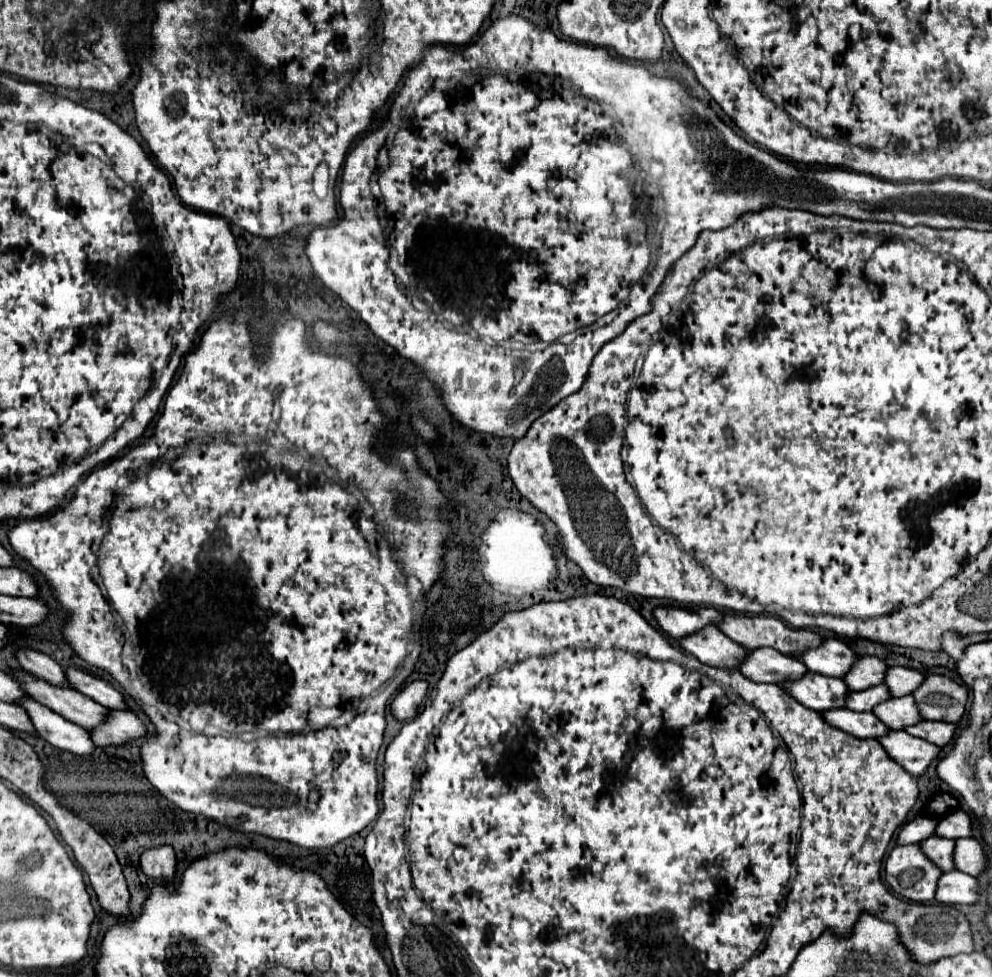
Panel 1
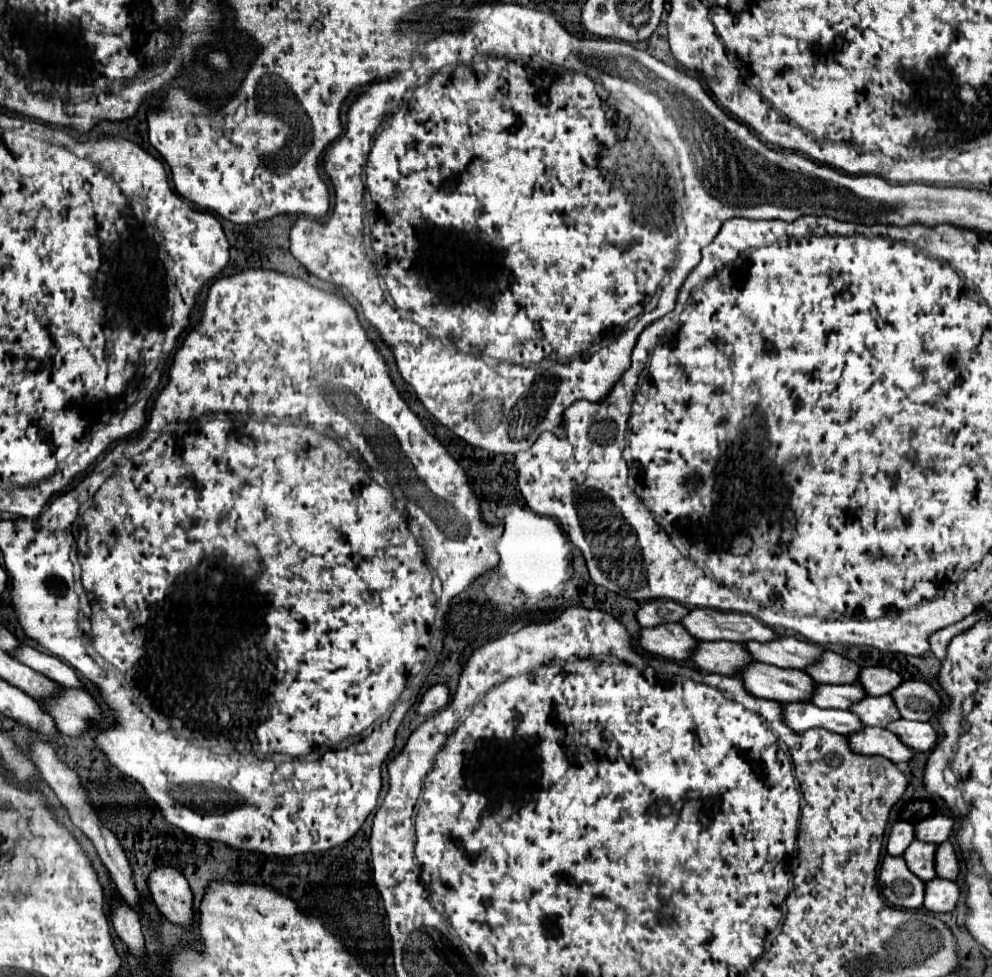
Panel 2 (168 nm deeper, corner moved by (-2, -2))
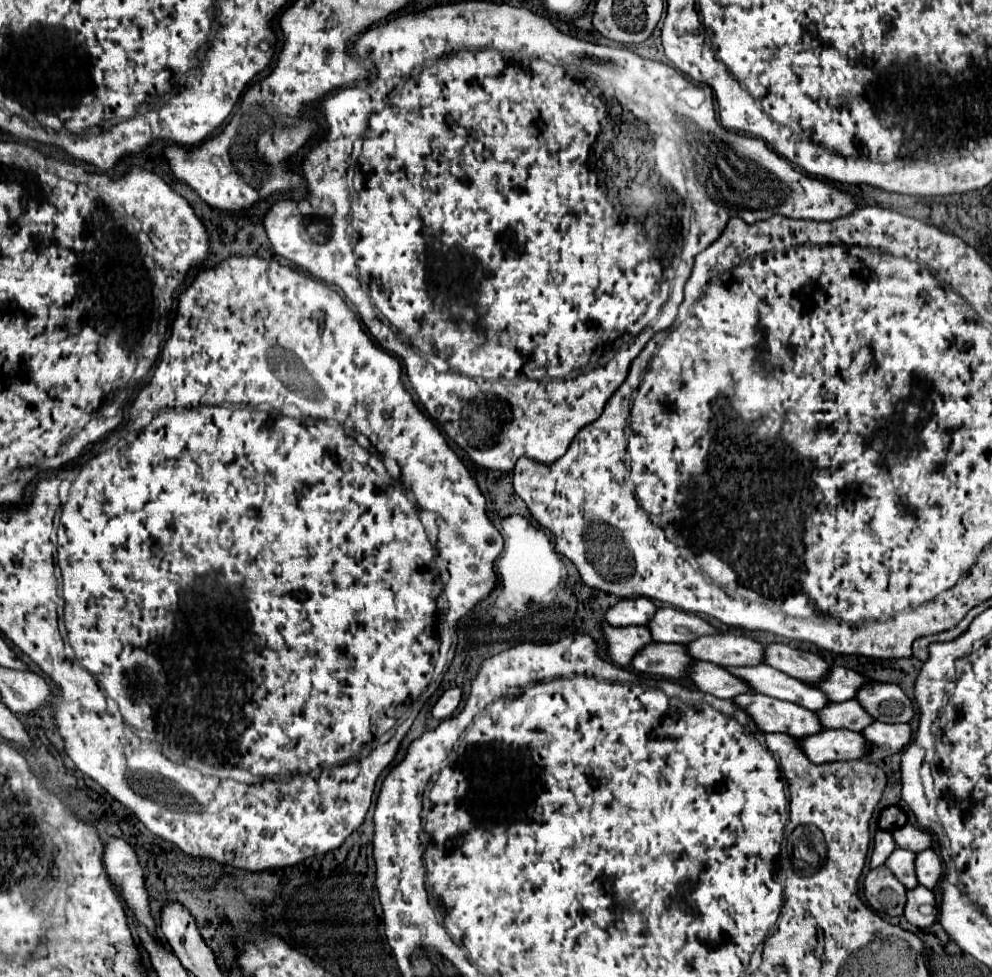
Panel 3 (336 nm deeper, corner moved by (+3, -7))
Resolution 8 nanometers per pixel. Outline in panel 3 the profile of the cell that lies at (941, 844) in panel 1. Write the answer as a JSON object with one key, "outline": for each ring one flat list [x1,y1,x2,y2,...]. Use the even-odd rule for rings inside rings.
{"outline":[[895,849,895,851,887,857,887,861,885,861,885,865,891,867,891,873,893,873,907,889,915,889,915,887,919,885,917,879,915,879,915,865,913,865,913,861,915,861,915,853,903,851,903,849]]}

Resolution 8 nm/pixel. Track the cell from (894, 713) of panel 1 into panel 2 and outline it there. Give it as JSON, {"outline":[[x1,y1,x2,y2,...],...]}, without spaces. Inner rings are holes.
{"outline":[[868,696,864,698,864,702,852,706,852,712,860,714,866,726,880,726,880,728,886,728,892,720,900,718,896,702,888,696,878,696,878,698]]}

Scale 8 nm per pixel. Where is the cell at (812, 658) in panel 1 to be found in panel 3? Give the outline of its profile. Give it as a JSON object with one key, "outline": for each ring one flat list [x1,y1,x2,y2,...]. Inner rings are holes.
{"outline":[[705,635,685,645,691,659,715,665,755,665,763,661,763,645,743,635]]}

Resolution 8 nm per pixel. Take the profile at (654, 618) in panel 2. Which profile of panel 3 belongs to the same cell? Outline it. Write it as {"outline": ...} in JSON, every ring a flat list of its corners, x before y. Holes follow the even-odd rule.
{"outline":[[643,597,637,599,623,599,617,605,613,605,611,609,607,609,605,619,607,623,615,625,615,627,623,627,623,625,645,625,647,619,651,619,651,615,655,615,657,607]]}

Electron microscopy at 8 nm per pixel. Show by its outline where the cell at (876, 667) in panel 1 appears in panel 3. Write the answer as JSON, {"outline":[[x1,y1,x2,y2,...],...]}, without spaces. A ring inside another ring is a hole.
{"outline":[[783,643,767,645,763,651,763,663,787,673,789,677,801,679,805,683,813,683,815,679,823,679,823,675,827,675,827,667,829,667,823,661,823,657,809,653,809,651,793,649]]}

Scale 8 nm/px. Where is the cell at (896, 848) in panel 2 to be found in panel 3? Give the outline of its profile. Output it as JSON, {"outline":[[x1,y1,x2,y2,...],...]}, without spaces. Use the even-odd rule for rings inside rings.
{"outline":[[877,831,875,841,873,841,873,853,871,853,871,859,869,859,871,869,883,865,893,849,895,849,895,841,891,839,891,833,889,831]]}

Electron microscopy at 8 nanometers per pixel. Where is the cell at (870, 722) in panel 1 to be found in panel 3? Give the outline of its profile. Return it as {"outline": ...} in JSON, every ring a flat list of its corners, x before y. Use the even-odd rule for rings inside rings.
{"outline":[[741,693,733,697,733,703,741,707,763,733,785,733,801,739,823,729,817,715,795,703,783,703,767,695]]}

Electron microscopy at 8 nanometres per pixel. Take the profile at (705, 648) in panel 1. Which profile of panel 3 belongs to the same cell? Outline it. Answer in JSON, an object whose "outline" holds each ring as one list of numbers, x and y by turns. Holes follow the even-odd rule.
{"outline":[[601,623,601,631,607,643,607,653,611,661,619,667,629,667,635,651,651,643,651,633,645,625,629,625,629,627,611,627,609,623]]}

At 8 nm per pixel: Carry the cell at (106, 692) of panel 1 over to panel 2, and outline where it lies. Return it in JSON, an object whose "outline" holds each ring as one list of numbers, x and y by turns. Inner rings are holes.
{"outline":[[22,644,20,650,16,650,16,654,12,654,14,658,18,658,22,664,30,666,32,670,48,676,50,680,58,682,60,686,66,686,66,688,86,688,84,682,74,674,74,670,60,662,56,656,50,656,50,654,42,654,26,644]]}

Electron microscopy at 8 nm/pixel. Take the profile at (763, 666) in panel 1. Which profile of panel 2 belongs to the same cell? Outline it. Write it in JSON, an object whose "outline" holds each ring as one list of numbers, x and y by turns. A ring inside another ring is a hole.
{"outline":[[700,642,690,660,704,672,726,676,738,676,744,666,754,662,752,654,746,650,746,646,742,646,742,642]]}

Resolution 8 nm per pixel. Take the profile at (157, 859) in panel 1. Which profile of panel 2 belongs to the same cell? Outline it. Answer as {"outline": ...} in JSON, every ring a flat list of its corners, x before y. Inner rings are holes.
{"outline":[[158,866,150,872,148,890,158,910,176,924,188,926,192,920,192,892,188,880,174,866]]}

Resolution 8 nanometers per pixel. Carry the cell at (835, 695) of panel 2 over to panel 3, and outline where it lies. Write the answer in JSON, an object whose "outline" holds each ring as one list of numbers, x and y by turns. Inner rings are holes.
{"outline":[[765,663,755,665,755,667,725,667,725,671,729,671,733,677,745,681,751,687,751,691,755,691,755,693,791,701,791,703,797,703,811,711,817,711,819,705,827,703,827,697,821,691,815,691,815,687,811,687,799,679,793,679]]}

